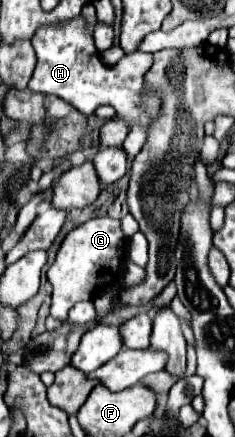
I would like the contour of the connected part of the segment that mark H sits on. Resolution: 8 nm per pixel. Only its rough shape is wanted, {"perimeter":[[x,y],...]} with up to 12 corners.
{"perimeter":[[83,16],[37,28],[27,88],[85,116],[111,104],[133,160],[161,104],[145,98],[153,55],[103,64]]}

